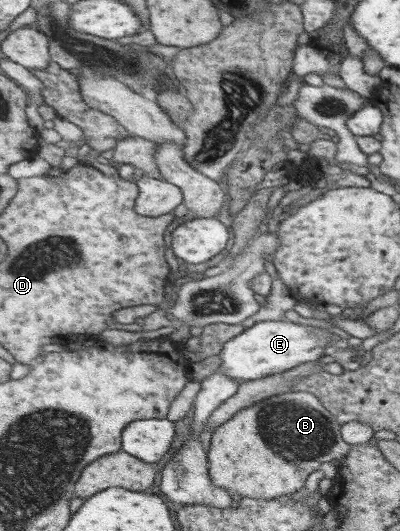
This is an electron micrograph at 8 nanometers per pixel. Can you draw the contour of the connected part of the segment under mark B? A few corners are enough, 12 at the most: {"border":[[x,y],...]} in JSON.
{"border":[[290,391],[214,431],[213,484],[291,496],[353,448],[315,394]]}

